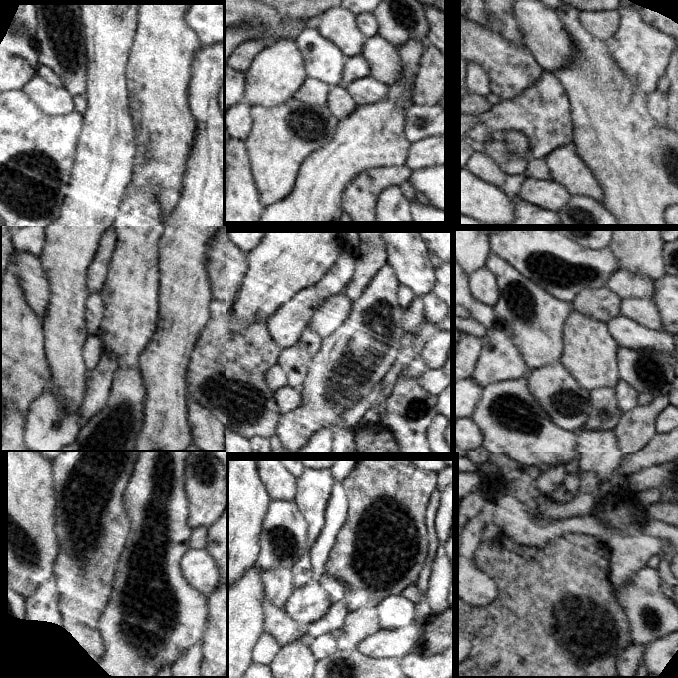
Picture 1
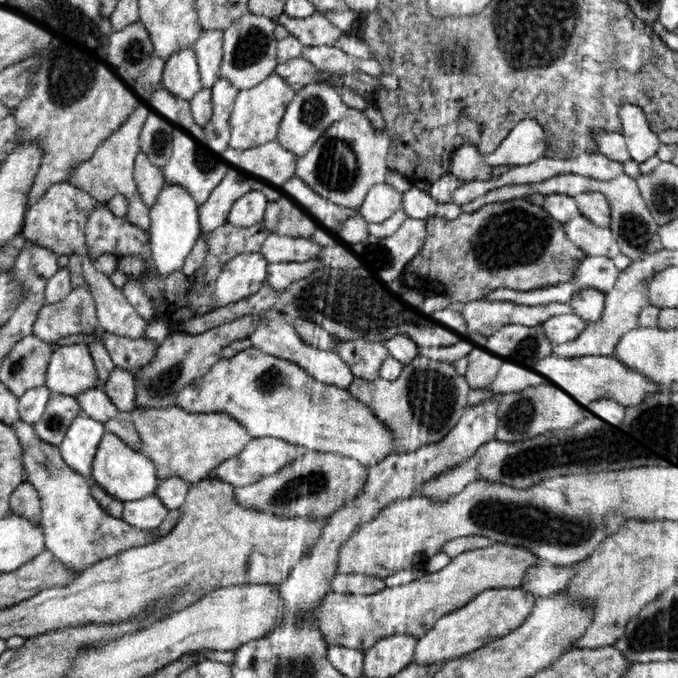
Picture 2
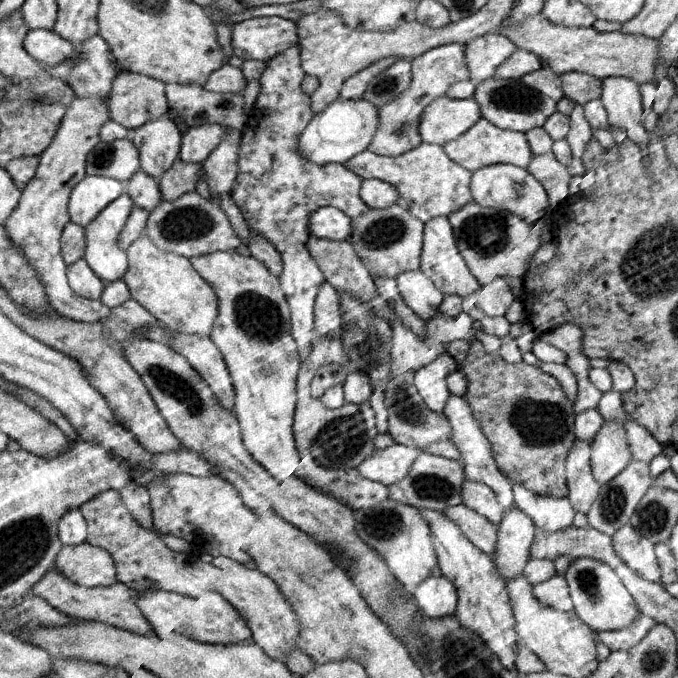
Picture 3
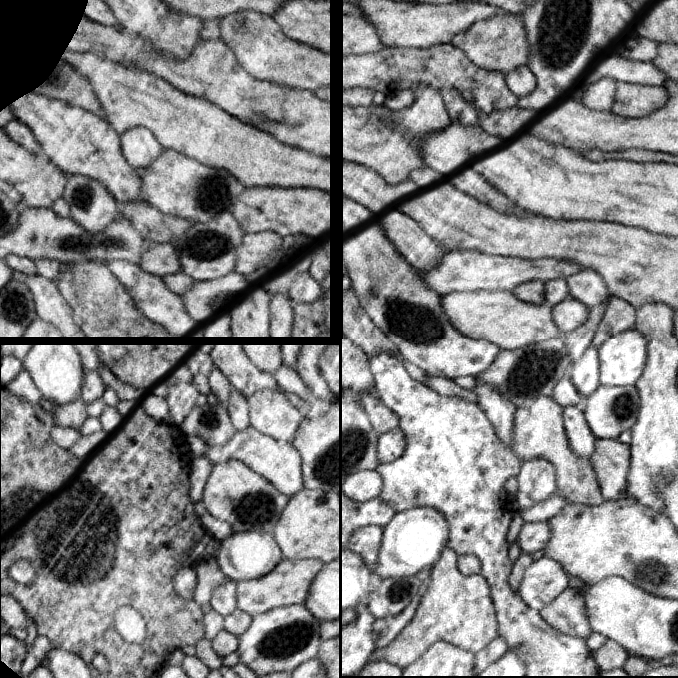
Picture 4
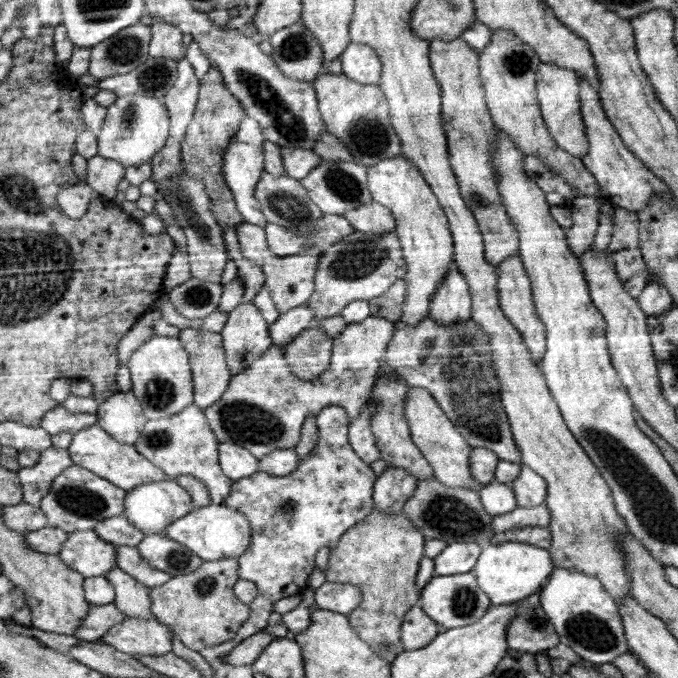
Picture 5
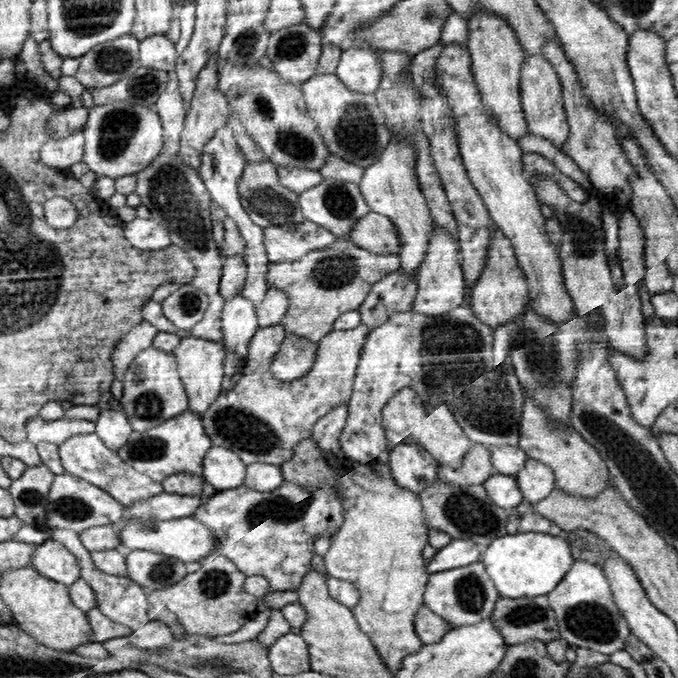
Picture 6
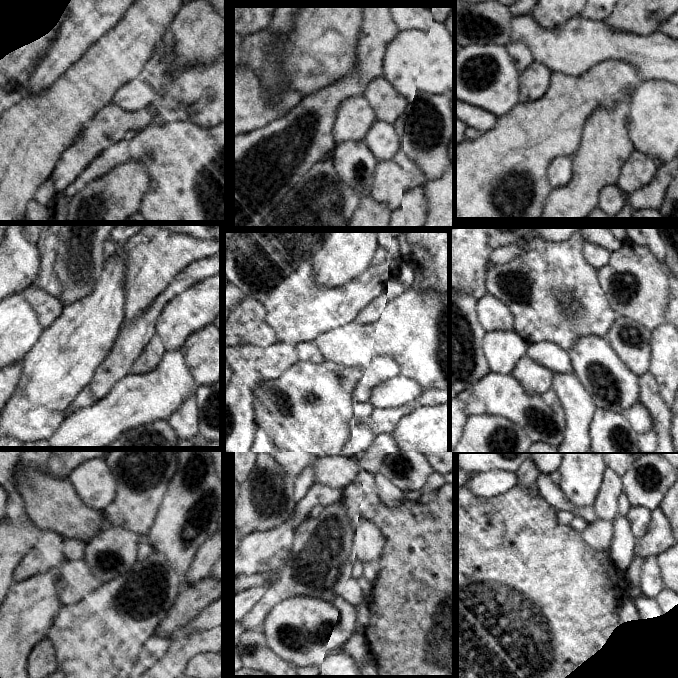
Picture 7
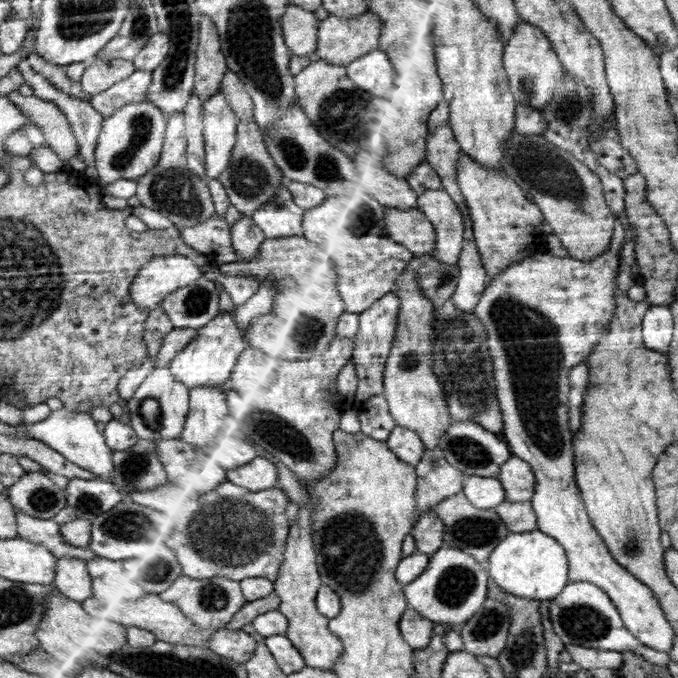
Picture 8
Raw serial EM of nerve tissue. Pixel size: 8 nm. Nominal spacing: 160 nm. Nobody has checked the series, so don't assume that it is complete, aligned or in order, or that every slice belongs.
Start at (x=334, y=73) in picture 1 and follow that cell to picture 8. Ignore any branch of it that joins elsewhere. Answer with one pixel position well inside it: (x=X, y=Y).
(x=531, y=565)

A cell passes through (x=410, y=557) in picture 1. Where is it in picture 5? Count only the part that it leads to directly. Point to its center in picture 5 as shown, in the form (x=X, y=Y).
(x=219, y=115)

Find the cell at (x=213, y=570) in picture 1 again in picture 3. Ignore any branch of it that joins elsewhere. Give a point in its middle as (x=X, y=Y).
(x=434, y=597)

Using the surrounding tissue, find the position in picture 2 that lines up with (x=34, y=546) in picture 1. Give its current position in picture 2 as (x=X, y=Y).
(x=643, y=560)

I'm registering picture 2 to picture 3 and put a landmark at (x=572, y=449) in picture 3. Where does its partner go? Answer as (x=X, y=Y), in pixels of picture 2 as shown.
(x=560, y=225)

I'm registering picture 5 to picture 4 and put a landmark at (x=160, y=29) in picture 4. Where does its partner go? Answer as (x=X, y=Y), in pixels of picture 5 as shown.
(x=463, y=3)

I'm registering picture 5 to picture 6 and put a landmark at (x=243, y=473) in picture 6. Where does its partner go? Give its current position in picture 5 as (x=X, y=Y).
(x=251, y=466)

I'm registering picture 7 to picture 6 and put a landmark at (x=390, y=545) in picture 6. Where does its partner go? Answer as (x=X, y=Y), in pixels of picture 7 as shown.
(x=490, y=161)

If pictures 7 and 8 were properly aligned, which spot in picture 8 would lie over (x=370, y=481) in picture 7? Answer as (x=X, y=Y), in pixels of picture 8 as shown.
(x=202, y=269)

